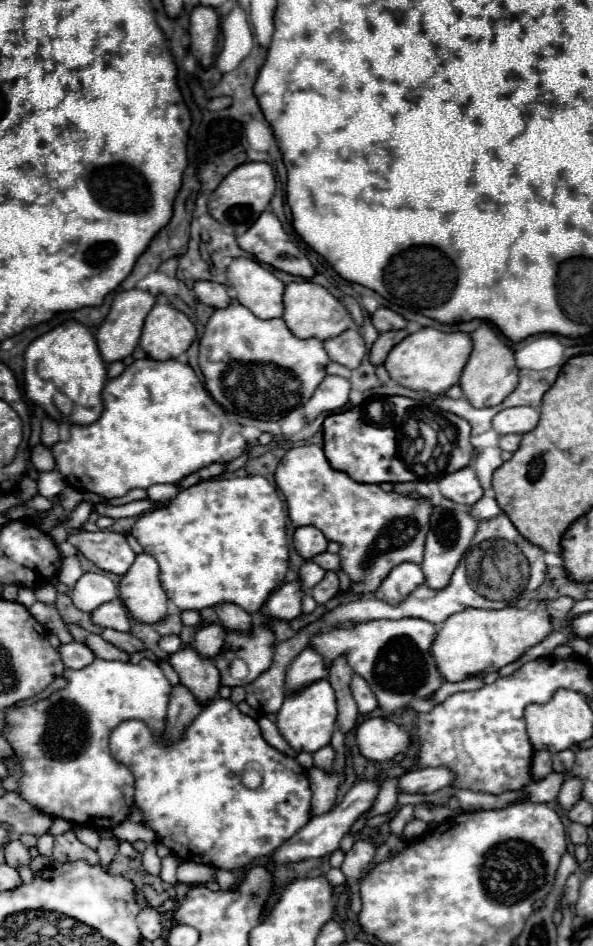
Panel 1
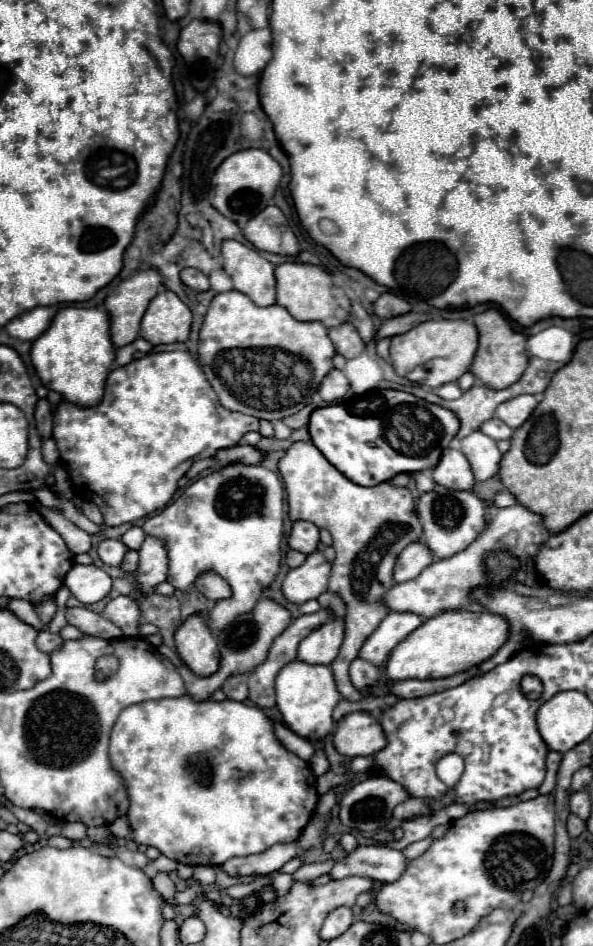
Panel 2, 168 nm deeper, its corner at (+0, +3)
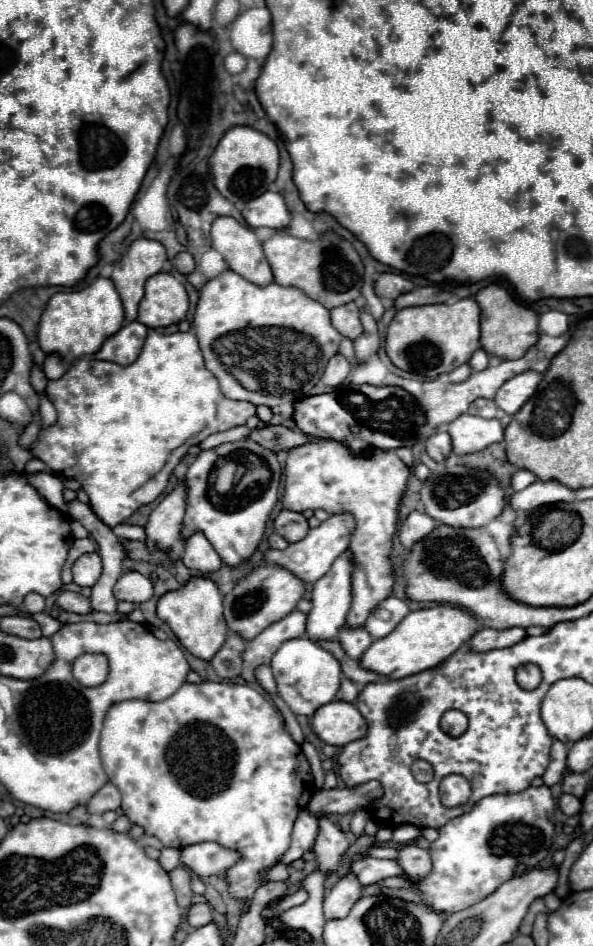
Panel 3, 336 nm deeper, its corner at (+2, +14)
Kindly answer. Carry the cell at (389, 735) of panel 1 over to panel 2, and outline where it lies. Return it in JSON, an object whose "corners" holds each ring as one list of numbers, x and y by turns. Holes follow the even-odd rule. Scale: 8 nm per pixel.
{"corners":[[357,711,339,721,333,743,341,755,359,757,379,753,387,745,387,737,379,719,365,711]]}

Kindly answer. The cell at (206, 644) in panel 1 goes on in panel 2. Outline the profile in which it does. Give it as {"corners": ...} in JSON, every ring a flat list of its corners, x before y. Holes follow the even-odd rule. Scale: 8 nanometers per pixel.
{"corners":[[227,465,219,471,195,479,175,501,171,501,165,509,155,513,143,523,145,535,157,537,167,547,169,557,169,573,167,581,177,591,189,591,195,587,195,581,199,575,215,571,221,575,233,589,233,599,219,601,215,609,211,609,211,615,207,617,207,625,211,631,221,631,227,625,231,625,241,613,249,613,255,607,255,601,261,599,261,593,265,587,269,587,281,565,281,537,283,537,283,483,277,473,261,467,261,465],[233,481,243,481,245,499,233,501,225,499,223,487]]}

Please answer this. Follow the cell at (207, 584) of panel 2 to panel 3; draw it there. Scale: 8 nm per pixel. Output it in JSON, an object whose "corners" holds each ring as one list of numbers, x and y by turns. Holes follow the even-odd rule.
{"corners":[[193,532,185,542,183,542,183,564,189,568,199,570,201,574,209,574,221,568,221,558,211,546,211,542,203,536,203,532]]}

